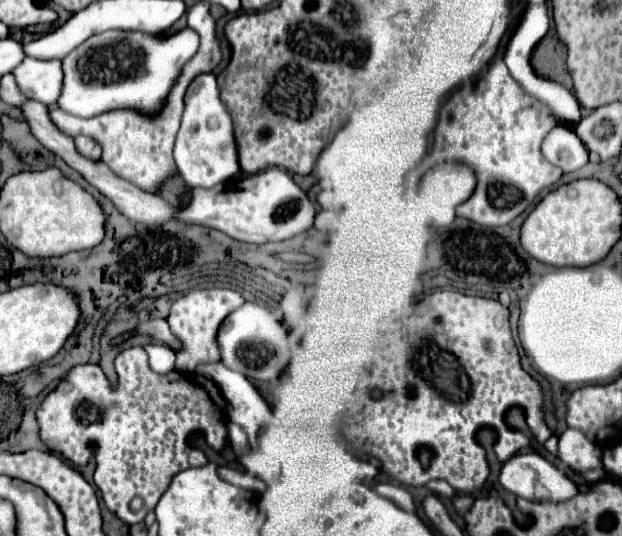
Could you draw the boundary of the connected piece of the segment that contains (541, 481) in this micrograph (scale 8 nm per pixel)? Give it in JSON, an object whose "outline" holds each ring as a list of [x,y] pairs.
{"outline":[[[522,452],[522,454],[516,454],[514,458],[510,458],[502,466],[498,482],[502,484],[504,490],[508,490],[520,498],[534,500],[534,502],[564,502],[578,494],[578,486],[562,470],[558,470],[552,462],[548,462],[544,456],[540,456],[536,452]]]}

